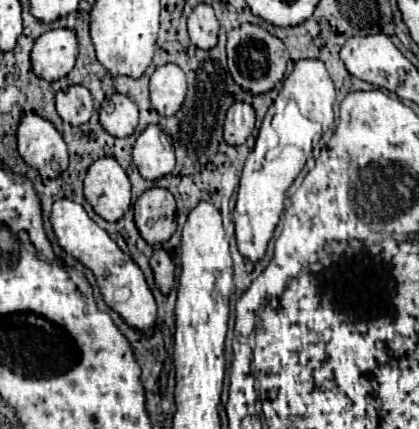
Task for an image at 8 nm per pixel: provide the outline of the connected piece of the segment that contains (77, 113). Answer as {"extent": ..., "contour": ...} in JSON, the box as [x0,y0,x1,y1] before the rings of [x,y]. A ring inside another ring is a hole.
{"extent":[56,86,92,126],"contour":[[[70,86],[56,94],[56,112],[70,126],[82,126],[92,116],[92,96],[84,86]]]}

